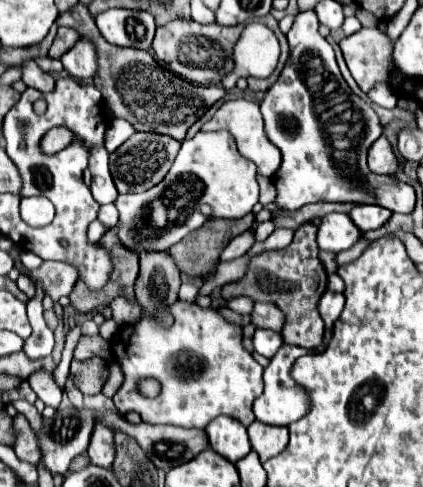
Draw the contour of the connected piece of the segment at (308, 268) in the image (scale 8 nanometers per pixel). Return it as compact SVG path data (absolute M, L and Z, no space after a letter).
M311 222L301 224L295 230L293 242L285 250L265 250L259 256L253 256L241 280L221 286L221 296L225 300L249 296L255 302L277 304L285 314L285 326L281 330L285 342L293 346L303 346L307 350L313 350L323 342L323 320L317 312L317 302L327 290L327 272L317 256L319 246L315 234L317 228Z

